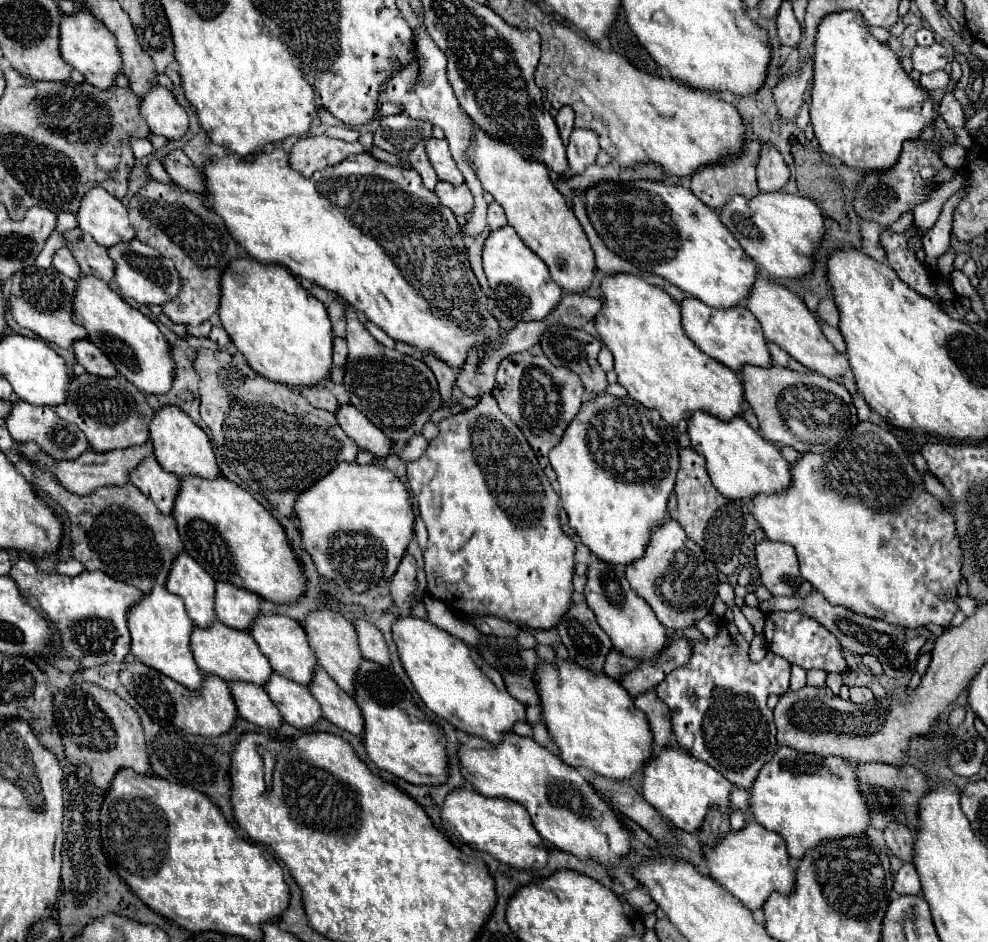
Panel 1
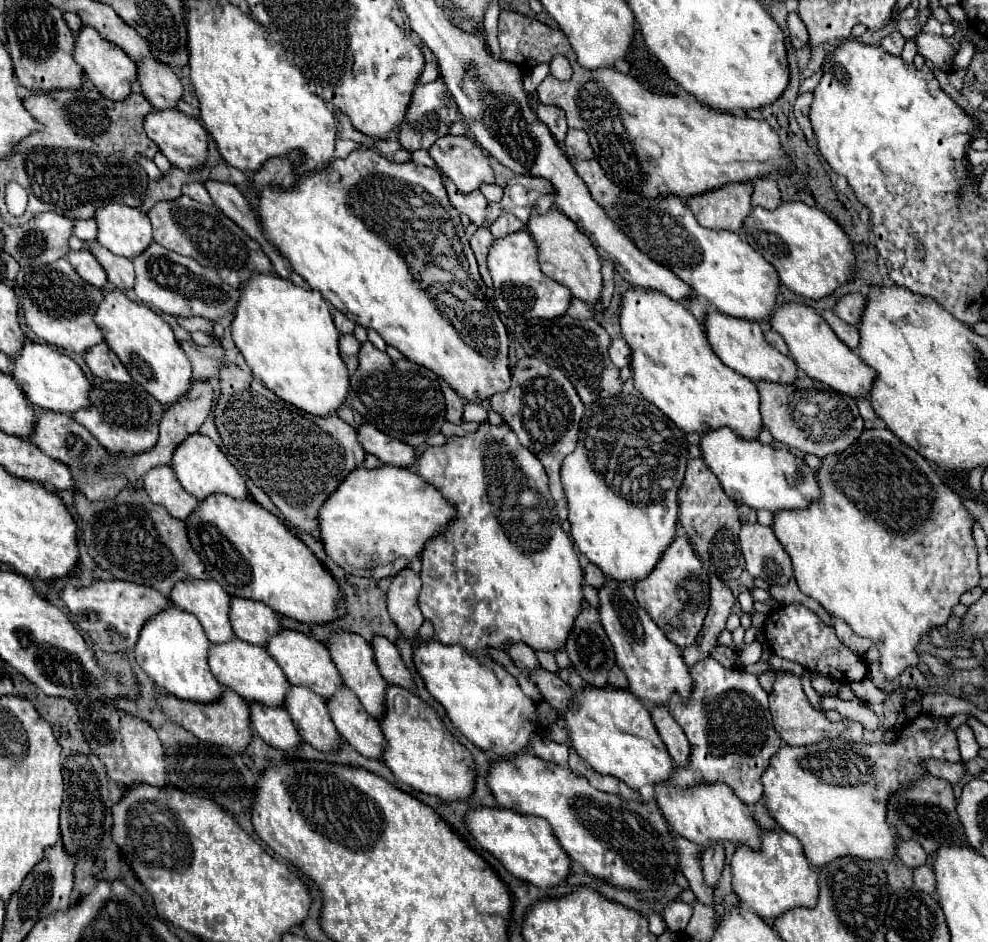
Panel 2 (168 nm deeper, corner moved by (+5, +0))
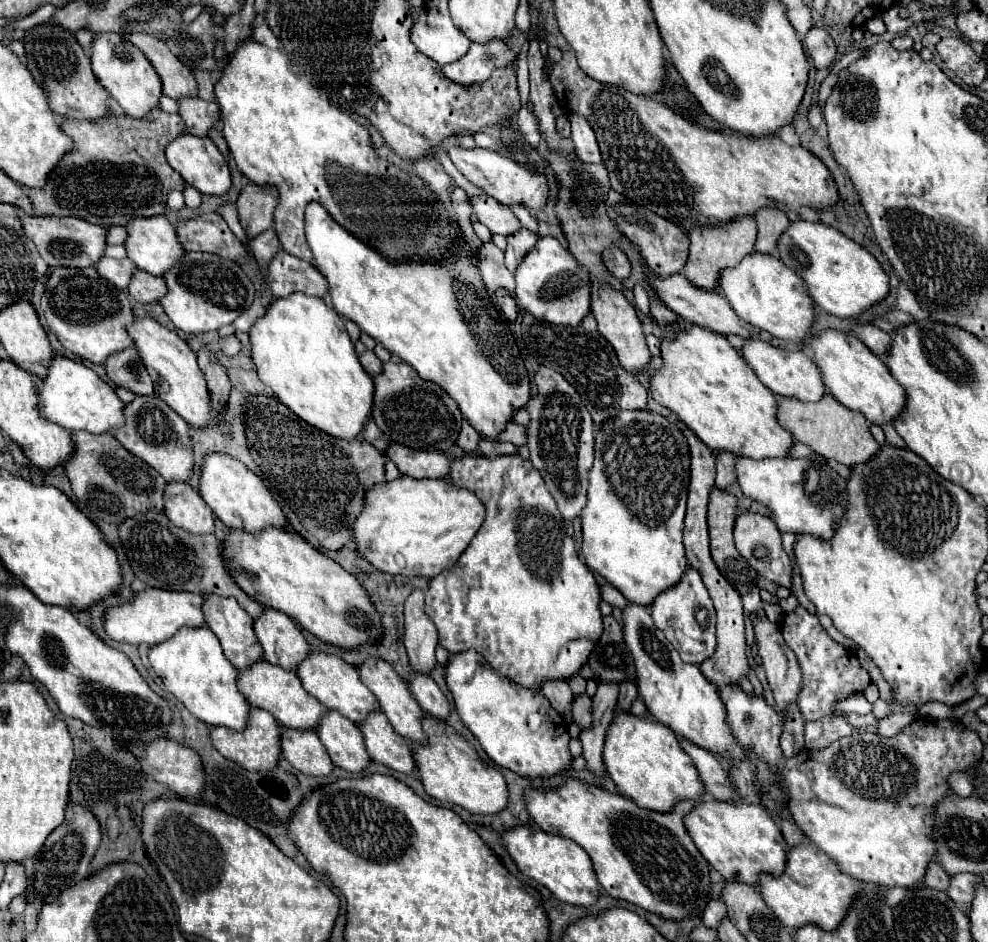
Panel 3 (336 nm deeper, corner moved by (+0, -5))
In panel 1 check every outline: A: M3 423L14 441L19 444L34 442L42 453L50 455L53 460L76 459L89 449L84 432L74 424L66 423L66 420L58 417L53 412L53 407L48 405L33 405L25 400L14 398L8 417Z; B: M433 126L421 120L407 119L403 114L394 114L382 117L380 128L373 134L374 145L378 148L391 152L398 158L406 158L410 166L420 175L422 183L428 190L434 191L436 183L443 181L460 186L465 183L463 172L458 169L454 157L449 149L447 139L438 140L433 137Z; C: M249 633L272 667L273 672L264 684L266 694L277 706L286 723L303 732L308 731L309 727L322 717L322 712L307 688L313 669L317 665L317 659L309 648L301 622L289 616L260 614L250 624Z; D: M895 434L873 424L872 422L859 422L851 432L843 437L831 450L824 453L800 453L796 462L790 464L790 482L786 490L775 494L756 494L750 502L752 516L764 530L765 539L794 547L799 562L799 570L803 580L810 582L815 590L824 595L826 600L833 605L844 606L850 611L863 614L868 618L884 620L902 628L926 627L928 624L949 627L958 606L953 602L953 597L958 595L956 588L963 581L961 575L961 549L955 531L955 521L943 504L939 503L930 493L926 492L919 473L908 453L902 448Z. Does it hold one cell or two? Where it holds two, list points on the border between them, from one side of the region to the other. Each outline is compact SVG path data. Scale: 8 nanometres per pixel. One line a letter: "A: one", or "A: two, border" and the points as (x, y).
A: one
B: two, border (433, 137), (425, 143), (424, 150), (426, 158), (438, 180)
C: two, border (273, 672), (277, 671), (290, 680), (306, 685)
D: one

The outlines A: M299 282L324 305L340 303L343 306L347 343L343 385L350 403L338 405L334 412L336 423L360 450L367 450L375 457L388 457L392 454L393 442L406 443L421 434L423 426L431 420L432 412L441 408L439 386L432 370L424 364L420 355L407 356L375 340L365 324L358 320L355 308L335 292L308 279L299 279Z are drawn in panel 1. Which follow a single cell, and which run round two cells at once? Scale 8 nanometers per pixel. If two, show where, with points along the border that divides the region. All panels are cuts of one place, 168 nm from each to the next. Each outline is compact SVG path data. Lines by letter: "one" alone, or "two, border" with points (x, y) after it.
A: two, border (350, 403), (371, 423), (393, 441)

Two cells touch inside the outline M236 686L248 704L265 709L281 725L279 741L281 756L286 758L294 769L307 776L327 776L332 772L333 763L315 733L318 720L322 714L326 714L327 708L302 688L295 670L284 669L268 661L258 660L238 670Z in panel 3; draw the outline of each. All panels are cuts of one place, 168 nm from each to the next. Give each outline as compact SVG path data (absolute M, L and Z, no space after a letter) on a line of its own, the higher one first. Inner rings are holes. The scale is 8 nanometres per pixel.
M265 660L252 662L250 666L239 669L236 686L248 704L265 709L272 714L277 723L286 727L315 730L322 714L326 714L327 708L302 688L295 670L284 669Z
M280 726L281 756L298 772L309 776L327 776L333 770L328 752L313 729Z

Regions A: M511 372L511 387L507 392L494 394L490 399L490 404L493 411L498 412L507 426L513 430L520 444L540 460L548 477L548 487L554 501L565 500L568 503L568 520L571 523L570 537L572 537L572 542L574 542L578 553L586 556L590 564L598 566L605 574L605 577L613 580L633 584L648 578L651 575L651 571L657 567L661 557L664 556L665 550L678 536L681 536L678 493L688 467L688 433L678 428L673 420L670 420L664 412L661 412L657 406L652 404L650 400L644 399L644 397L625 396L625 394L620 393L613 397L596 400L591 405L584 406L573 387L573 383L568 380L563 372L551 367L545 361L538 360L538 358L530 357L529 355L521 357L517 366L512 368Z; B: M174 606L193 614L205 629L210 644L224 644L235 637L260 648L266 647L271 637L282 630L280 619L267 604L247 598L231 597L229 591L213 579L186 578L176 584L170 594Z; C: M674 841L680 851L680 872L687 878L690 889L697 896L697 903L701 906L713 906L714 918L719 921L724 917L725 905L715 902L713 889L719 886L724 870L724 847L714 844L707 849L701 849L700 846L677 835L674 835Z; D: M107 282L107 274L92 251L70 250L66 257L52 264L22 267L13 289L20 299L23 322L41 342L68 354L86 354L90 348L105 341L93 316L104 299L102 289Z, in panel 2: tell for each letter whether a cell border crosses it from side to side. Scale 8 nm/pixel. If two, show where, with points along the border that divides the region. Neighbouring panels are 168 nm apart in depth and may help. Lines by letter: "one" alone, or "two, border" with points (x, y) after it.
A: two, border (585, 406), (579, 424), (577, 443), (561, 464), (559, 476), (566, 500)
B: two, border (232, 597), (228, 618), (232, 631), (236, 636)
C: two, border (702, 849), (700, 856), (703, 879), (713, 888)
D: two, border (66, 256), (66, 259), (84, 280), (101, 289)

